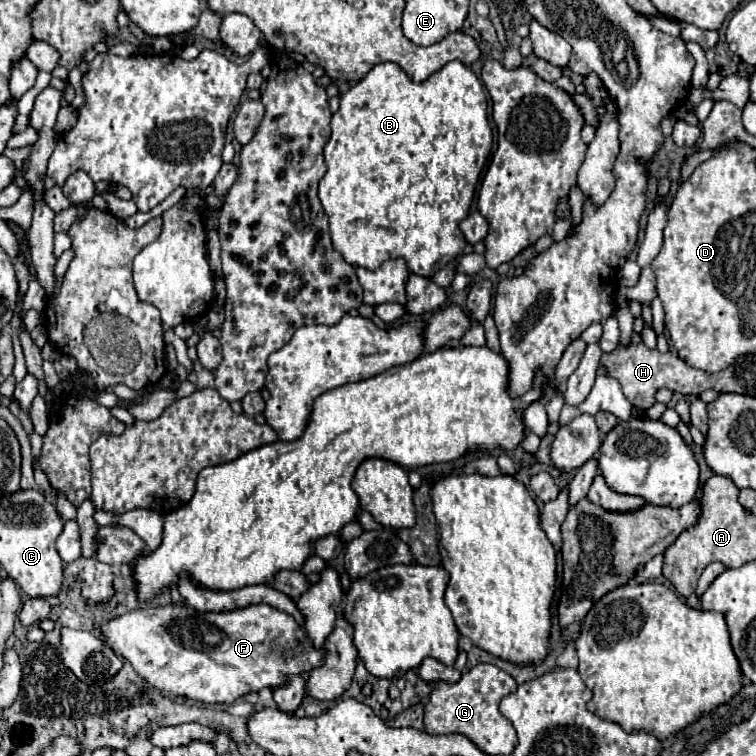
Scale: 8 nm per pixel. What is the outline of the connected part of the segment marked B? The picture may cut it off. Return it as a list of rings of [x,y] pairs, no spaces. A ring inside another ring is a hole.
[[[460,60],[448,62],[444,68],[440,68],[436,74],[432,74],[428,80],[416,84],[412,82],[404,70],[394,64],[394,62],[384,62],[384,64],[376,64],[354,88],[350,88],[342,98],[340,98],[340,108],[338,112],[332,116],[332,136],[324,146],[324,158],[326,158],[326,174],[320,180],[318,186],[318,196],[320,202],[324,206],[324,212],[330,218],[330,236],[332,236],[332,244],[334,248],[344,256],[344,260],[352,266],[362,266],[368,270],[376,270],[382,262],[390,260],[390,258],[406,258],[408,262],[408,270],[412,274],[418,276],[432,276],[434,272],[438,272],[440,268],[444,268],[450,260],[454,260],[462,248],[466,246],[466,240],[458,228],[460,220],[464,220],[470,212],[470,204],[476,192],[476,186],[482,179],[482,168],[487,165],[492,148],[492,130],[486,114],[488,108],[487,94],[483,84],[476,78],[476,74],[462,64]]]

